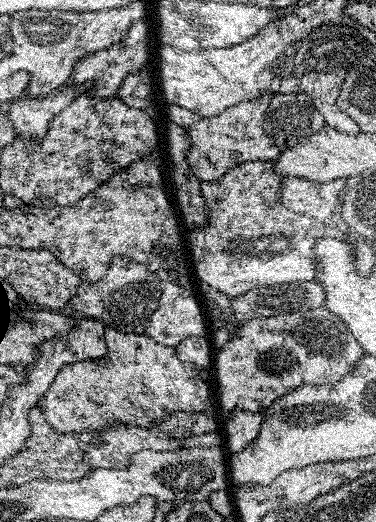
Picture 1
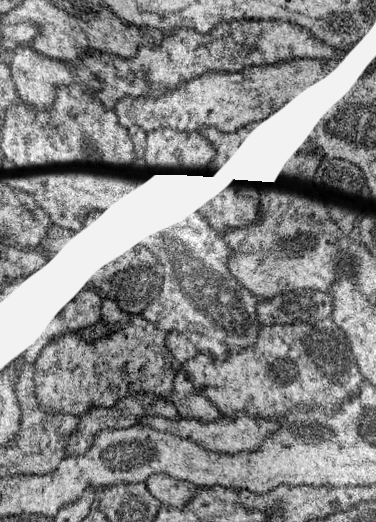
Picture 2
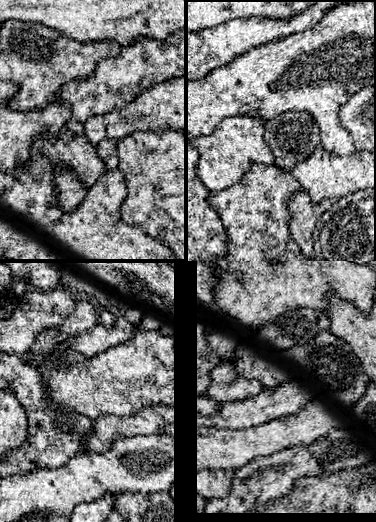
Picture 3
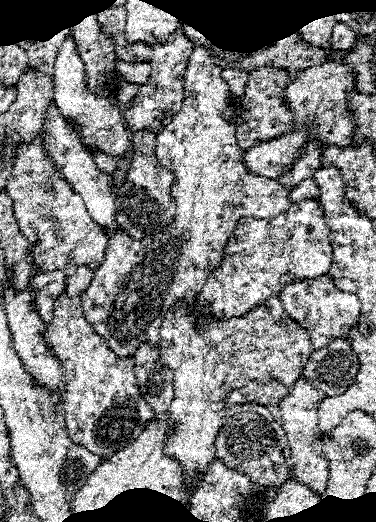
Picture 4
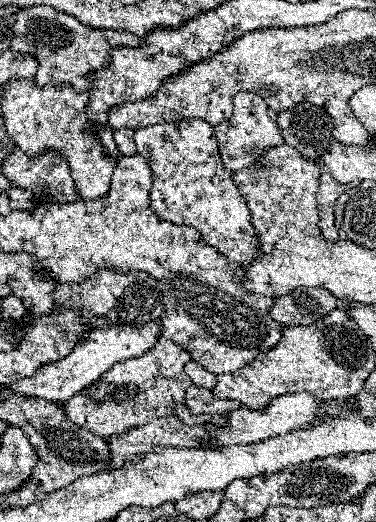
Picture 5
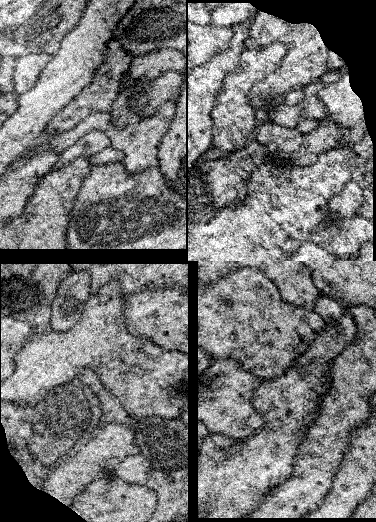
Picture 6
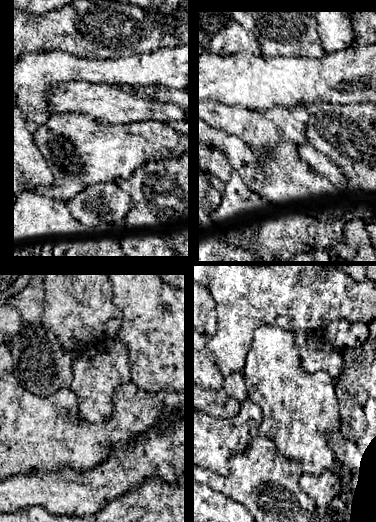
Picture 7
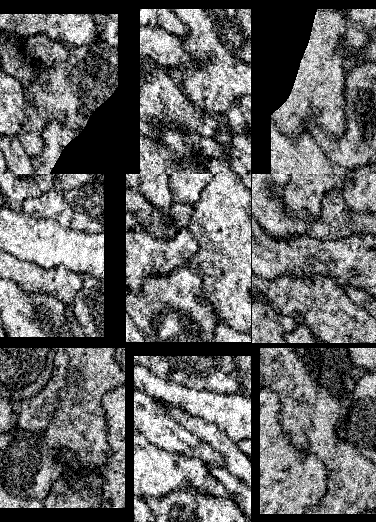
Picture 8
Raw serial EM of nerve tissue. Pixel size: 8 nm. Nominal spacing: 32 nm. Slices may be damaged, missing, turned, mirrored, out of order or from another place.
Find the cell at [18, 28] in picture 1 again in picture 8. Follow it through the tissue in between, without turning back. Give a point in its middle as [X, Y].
[177, 321]

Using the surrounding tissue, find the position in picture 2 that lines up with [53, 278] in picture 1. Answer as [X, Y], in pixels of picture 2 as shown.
[30, 217]

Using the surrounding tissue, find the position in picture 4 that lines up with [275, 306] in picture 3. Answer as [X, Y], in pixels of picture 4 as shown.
[177, 360]

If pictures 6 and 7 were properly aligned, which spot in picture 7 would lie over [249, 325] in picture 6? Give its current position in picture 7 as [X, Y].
[163, 339]

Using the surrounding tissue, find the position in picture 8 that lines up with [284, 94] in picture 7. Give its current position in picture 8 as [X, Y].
[72, 264]

